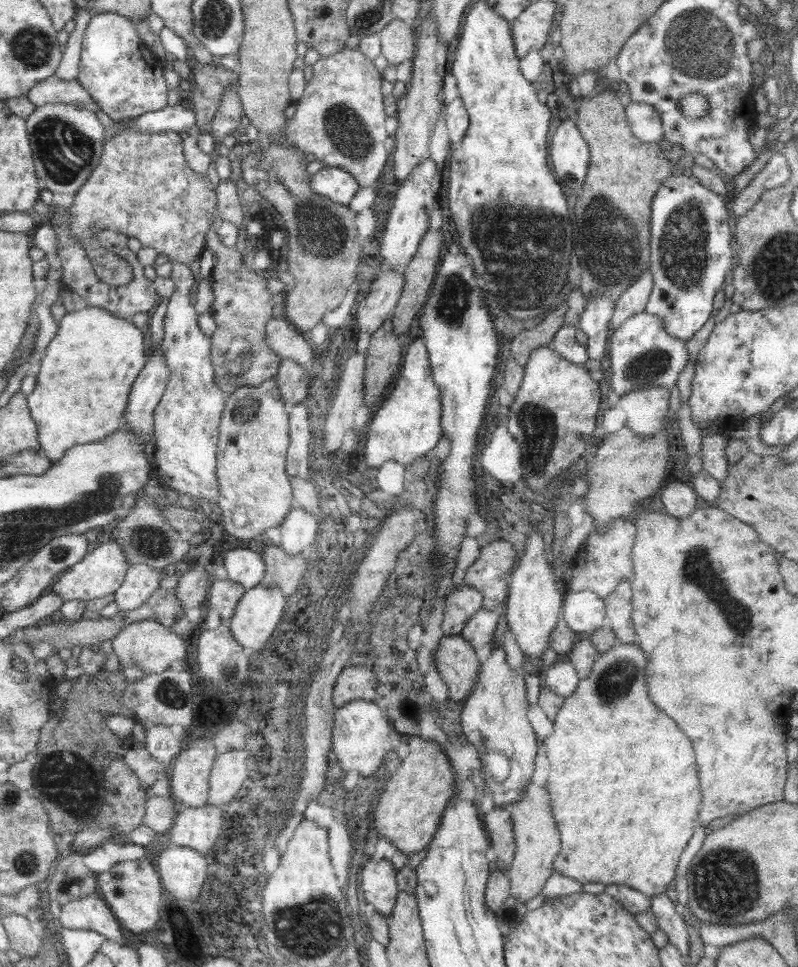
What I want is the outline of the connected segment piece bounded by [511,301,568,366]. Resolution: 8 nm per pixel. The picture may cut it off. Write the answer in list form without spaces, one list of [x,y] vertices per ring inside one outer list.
[[[559,301],[550,314],[534,328],[525,329],[512,340],[512,358],[524,366],[530,353],[538,347],[550,346],[556,331],[564,324],[564,314],[568,310],[566,301]]]

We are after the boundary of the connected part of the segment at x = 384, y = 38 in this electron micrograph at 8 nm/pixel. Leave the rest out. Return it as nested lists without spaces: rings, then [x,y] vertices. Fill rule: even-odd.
[[[392,19],[379,33],[381,38],[381,54],[389,65],[404,65],[415,56],[415,40],[417,32],[414,32],[410,22]]]

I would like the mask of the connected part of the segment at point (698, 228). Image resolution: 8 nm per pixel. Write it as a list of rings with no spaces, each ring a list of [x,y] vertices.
[[[680,172],[664,180],[652,199],[649,271],[653,276],[653,287],[645,311],[658,316],[666,332],[674,338],[688,341],[714,312],[714,296],[723,290],[724,278],[731,270],[732,258],[735,258],[735,250],[730,247],[733,234],[728,214],[723,197],[700,184],[693,175],[684,176]]]

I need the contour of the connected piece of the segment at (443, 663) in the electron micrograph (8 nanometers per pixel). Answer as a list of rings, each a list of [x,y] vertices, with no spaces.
[[[443,635],[434,654],[436,671],[444,680],[448,696],[455,702],[464,701],[473,691],[481,663],[476,650],[460,635]]]

